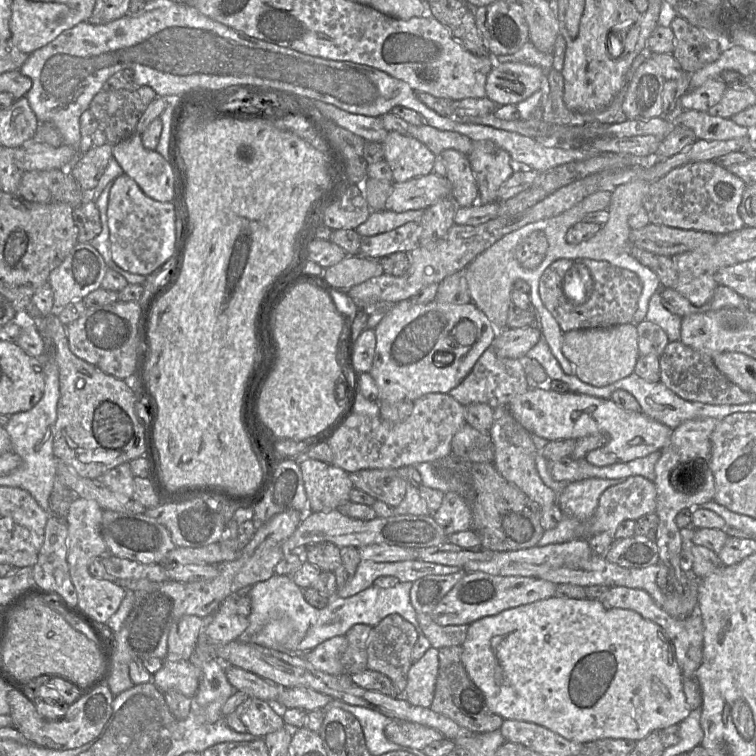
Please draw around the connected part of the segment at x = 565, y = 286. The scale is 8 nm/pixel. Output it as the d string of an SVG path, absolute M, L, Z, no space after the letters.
M588 258L557 259L539 281L540 298L563 332L632 323L642 289L642 282L634 272Z

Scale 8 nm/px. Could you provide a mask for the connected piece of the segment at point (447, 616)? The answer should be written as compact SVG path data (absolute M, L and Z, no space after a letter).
M482 571L467 572L442 598L432 611L432 619L440 626L470 625L504 610L555 596L557 584L535 577L491 575Z

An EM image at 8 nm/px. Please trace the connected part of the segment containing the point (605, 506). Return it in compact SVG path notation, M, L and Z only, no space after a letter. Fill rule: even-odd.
M631 476L620 483L608 487L600 496L594 515L584 522L584 537L590 537L607 532L614 538L618 526L625 520L636 521L640 517L655 513L657 490L653 481L642 476Z

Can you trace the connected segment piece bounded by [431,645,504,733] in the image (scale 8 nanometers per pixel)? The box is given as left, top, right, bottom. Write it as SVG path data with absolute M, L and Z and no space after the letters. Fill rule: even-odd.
M462 645L439 649L439 671L431 710L473 733L496 731L500 729L504 719L488 708L484 693L470 679L463 665L462 652Z

